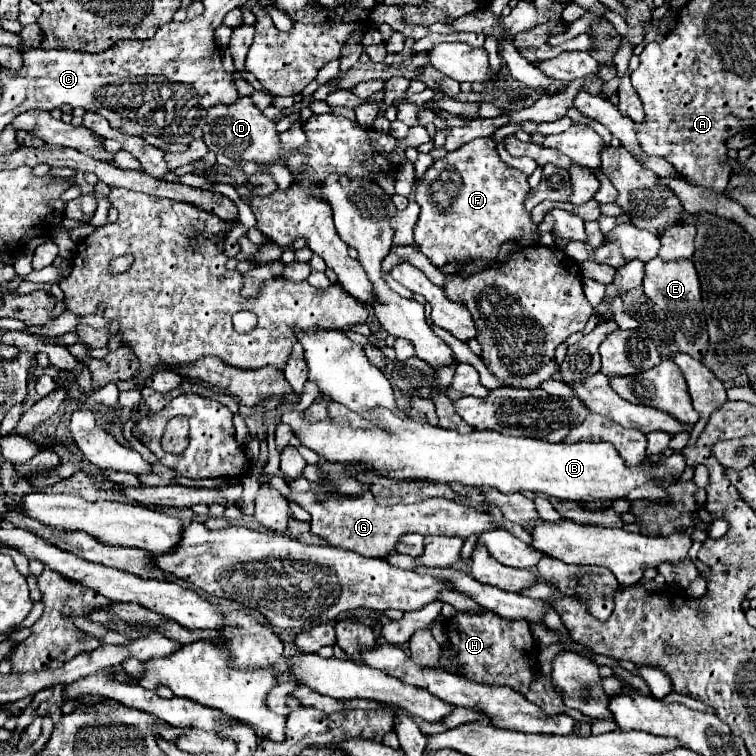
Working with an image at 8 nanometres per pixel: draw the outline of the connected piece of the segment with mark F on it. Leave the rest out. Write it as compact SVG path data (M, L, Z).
M479 138L471 144L463 144L459 150L449 152L445 158L435 160L427 172L423 174L423 180L417 180L415 188L415 202L421 206L419 220L415 224L415 244L419 250L431 260L433 266L445 266L453 260L495 260L497 252L503 242L507 240L521 240L521 246L533 244L531 236L537 230L537 224L531 220L531 216L525 212L523 202L529 192L527 174L521 170L515 170L507 166L497 150L493 138Z

